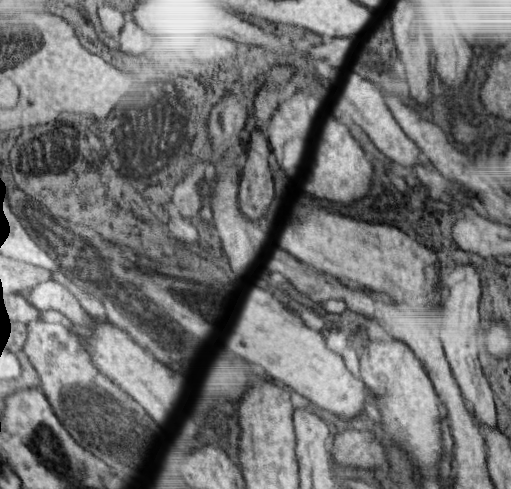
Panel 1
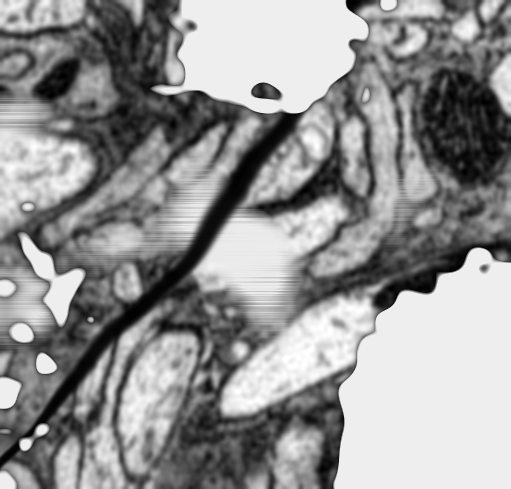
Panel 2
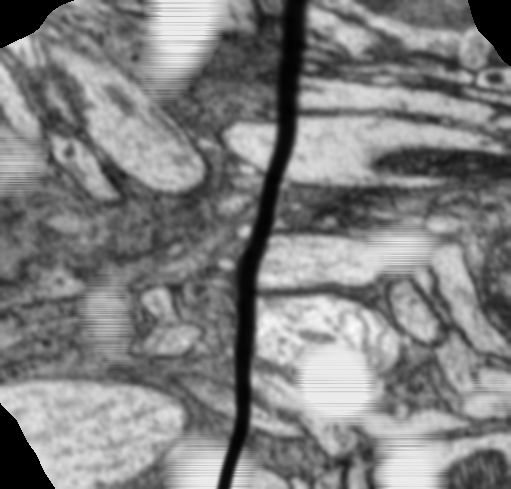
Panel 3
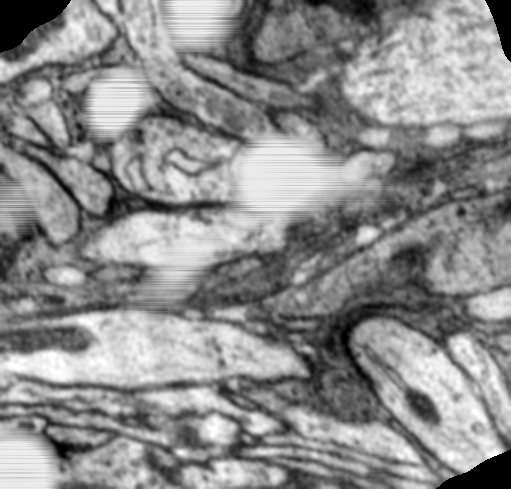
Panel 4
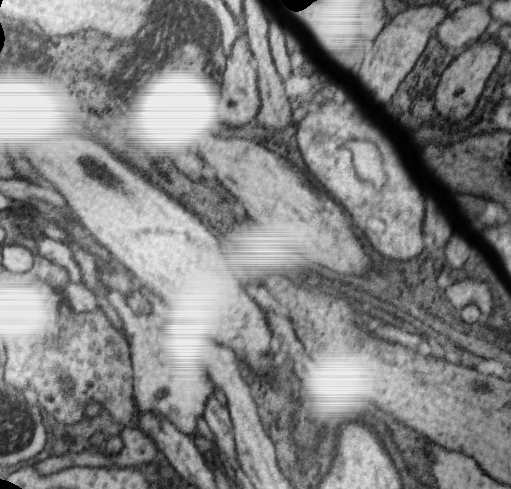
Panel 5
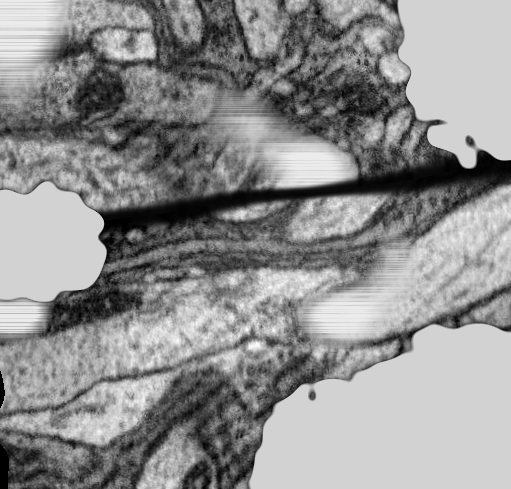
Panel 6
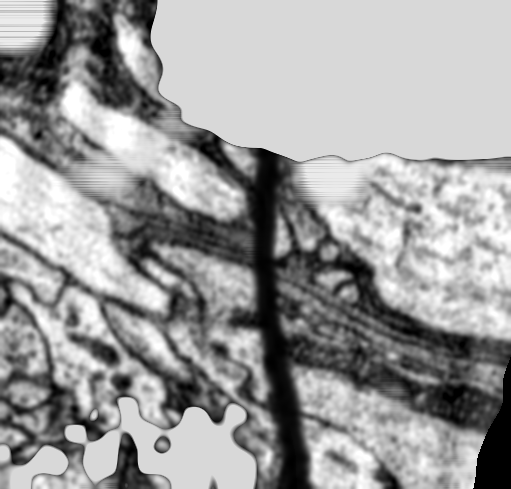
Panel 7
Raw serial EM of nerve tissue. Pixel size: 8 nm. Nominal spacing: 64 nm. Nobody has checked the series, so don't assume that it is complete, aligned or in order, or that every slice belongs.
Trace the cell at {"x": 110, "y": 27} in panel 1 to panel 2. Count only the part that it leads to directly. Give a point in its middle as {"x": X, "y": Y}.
{"x": 488, "y": 9}

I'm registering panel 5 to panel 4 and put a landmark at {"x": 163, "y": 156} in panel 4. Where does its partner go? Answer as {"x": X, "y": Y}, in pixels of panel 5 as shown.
{"x": 350, "y": 141}

